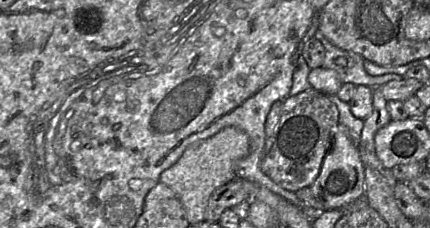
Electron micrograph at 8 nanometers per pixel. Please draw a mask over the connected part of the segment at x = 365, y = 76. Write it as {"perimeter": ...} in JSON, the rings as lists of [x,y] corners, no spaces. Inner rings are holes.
{"perimeter":[[[317,30],[314,37],[321,41],[324,48],[328,50],[329,55],[339,55],[344,57],[338,58],[336,60],[339,68],[332,69],[339,75],[343,84],[352,83],[356,86],[365,85],[374,89],[376,87],[381,87],[389,81],[398,81],[404,79],[403,76],[393,73],[383,74],[380,76],[370,75],[365,71],[363,67],[364,58],[362,56],[338,48],[329,40],[327,40],[319,30]],[[348,60],[350,60],[350,63]]]}

